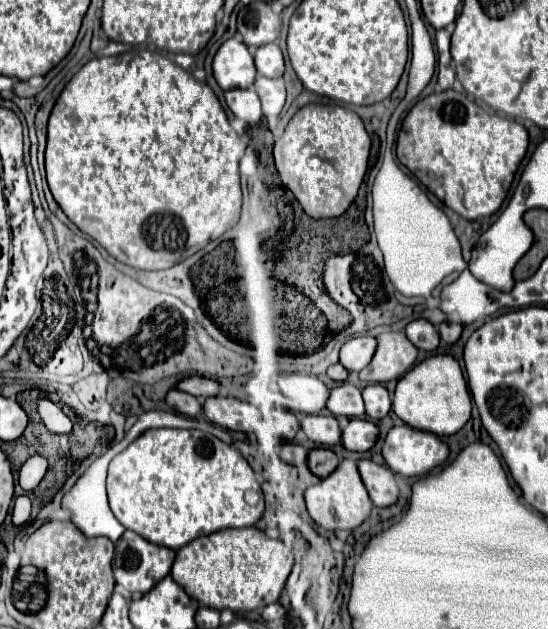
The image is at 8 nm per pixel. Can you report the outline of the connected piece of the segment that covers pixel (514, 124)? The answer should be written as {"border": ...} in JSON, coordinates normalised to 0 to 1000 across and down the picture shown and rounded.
{"border":[[[828,141],[763,161],[726,211],[730,259],[814,329],[869,351],[905,339],[938,288],[964,237],[964,208],[938,189],[887,180],[876,167]]]}

